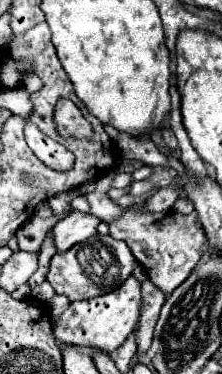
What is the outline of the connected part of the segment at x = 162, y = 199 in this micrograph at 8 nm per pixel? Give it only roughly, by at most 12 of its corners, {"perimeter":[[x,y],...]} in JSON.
{"perimeter":[[159,188],[147,198],[147,212],[169,212],[177,192]]}

